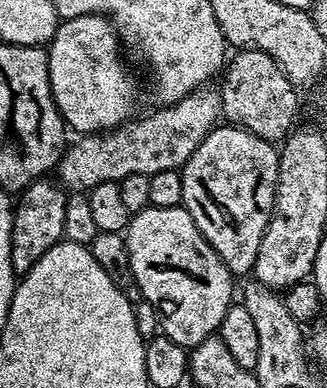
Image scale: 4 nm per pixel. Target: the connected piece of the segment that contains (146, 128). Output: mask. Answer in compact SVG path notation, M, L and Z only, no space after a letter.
M206 84L202 86L201 89L196 89L190 96L184 97L180 101L176 101L173 105L165 105L163 107L157 108L157 110L157 113L152 113L149 115L149 117L142 118L141 121L136 121L137 119L134 119L128 124L125 124L123 127L117 127L115 129L101 131L98 133L89 133L87 135L81 136L79 139L76 139L80 141L74 142L73 145L71 142L71 144L65 148L64 152L60 154L60 162L57 163L54 170L59 184L68 191L87 191L94 188L98 183L106 183L107 181L120 182L122 179L126 179L126 175L146 175L147 177L152 177L158 171L183 169L184 164L190 159L190 155L194 155L194 151L198 151L198 143L202 143L202 139L206 139L206 135L210 135L210 131L215 129L218 122L221 120L222 114L220 112L220 91L219 88L213 87L211 84Z

